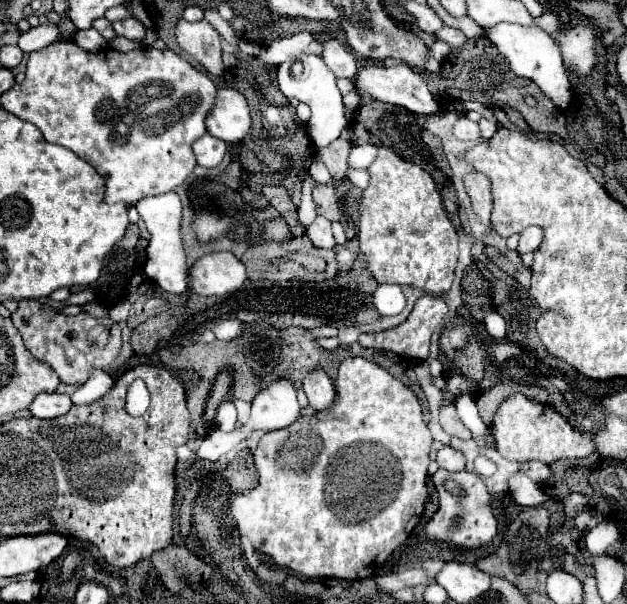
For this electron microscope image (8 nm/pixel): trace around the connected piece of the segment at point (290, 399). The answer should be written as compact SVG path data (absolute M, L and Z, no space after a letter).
M288 379L274 381L266 389L262 389L252 401L252 415L248 421L248 429L256 431L278 431L286 429L298 417L302 409L296 399L296 389Z

